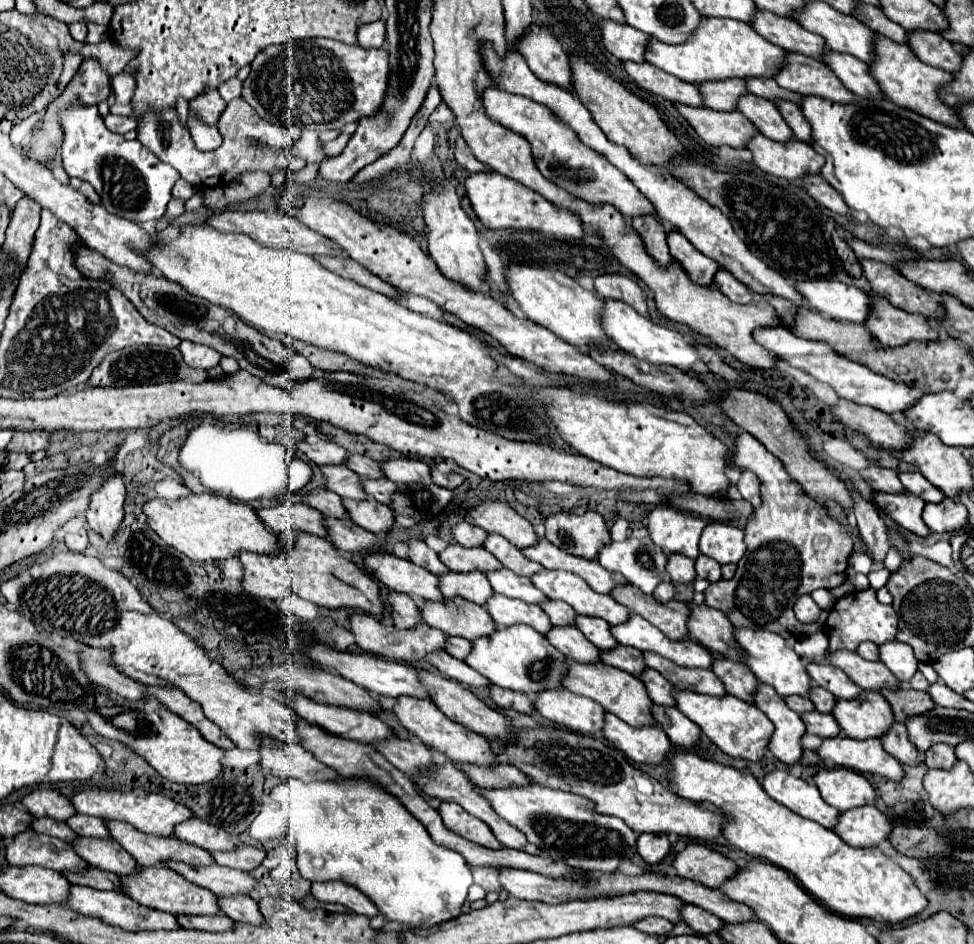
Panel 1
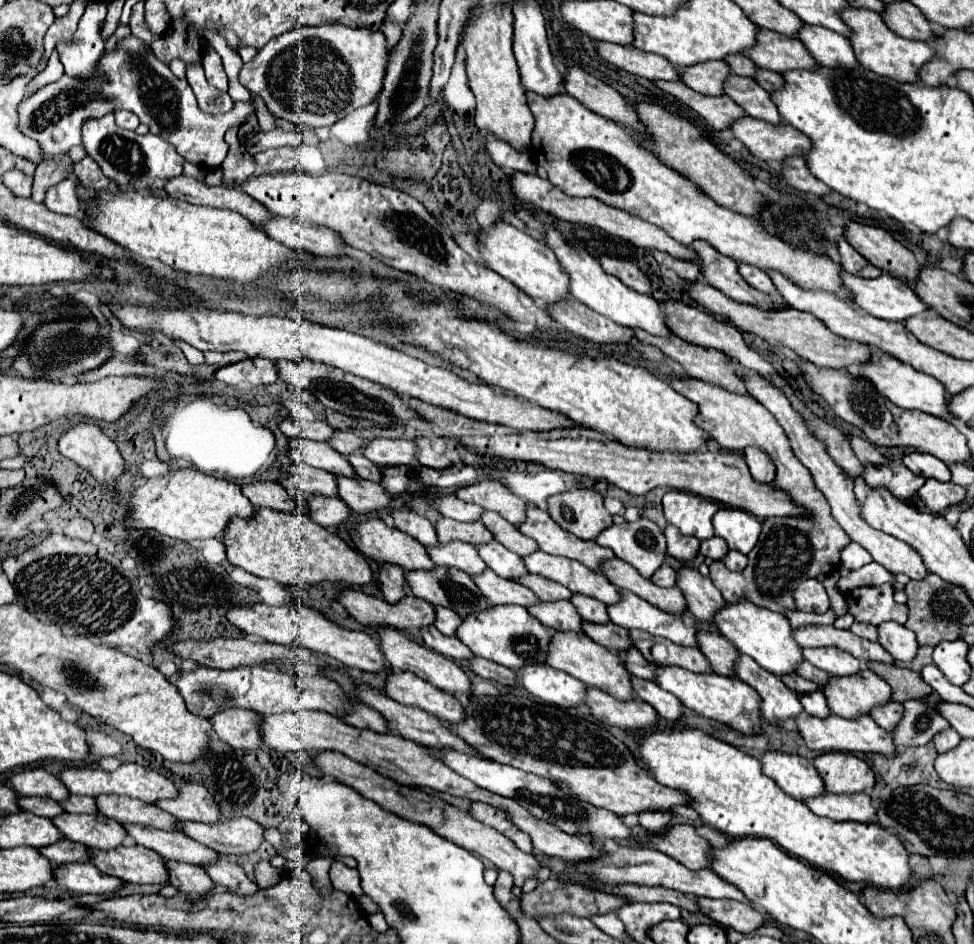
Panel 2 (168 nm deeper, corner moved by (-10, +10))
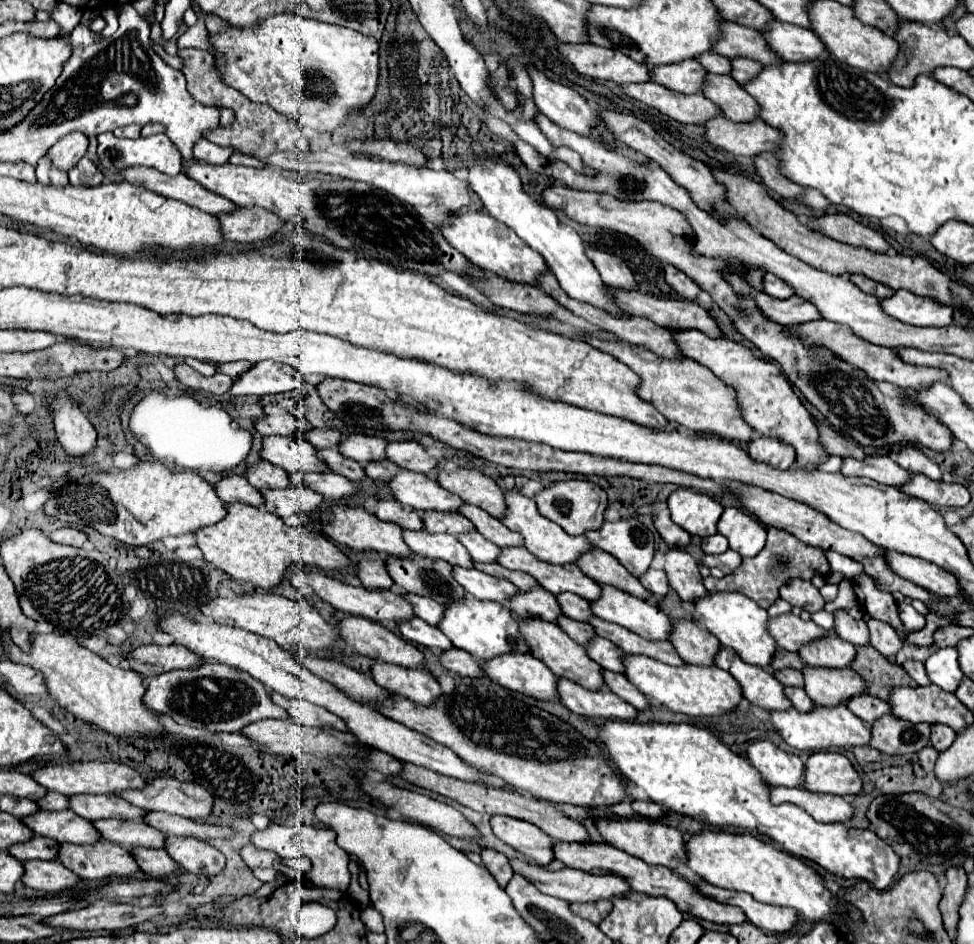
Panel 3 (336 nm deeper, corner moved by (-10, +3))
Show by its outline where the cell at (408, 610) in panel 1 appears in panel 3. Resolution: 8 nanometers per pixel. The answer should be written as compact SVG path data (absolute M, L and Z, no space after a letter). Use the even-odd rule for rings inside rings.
M364 553L364 559L358 563L358 579L370 591L386 591L392 587L386 561L378 553Z

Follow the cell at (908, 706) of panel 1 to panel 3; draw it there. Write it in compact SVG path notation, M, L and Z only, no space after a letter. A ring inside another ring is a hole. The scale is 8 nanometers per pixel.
M872 645L856 647L858 655L852 661L852 669L868 681L868 693L882 699L890 701L890 693L894 687L914 687L916 681L908 677L908 673L894 663L888 663L884 655L880 655Z

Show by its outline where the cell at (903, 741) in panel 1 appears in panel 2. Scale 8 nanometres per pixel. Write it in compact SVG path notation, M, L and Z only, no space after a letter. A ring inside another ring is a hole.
M888 700L884 706L876 706L876 710L872 710L870 716L880 728L884 728L886 732L892 732L896 728L896 724L900 722L902 712L904 712L902 704L894 702L894 700Z

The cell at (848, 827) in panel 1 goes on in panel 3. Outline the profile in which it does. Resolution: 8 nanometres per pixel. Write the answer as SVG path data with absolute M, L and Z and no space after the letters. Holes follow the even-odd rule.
M770 787L772 803L794 803L810 813L818 823L848 823L854 817L850 801L838 795L820 795L806 789L784 789Z

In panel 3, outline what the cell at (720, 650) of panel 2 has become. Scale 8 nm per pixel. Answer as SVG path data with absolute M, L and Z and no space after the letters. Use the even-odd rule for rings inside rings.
M676 619L676 629L672 631L672 645L676 647L678 655L690 665L714 665L714 657L720 651L720 641L712 637L706 629L696 627L694 621Z

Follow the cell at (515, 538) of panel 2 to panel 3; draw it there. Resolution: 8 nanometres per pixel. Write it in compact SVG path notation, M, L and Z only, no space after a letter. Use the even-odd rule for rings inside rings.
M466 503L460 507L460 513L476 525L478 533L482 533L488 541L496 543L498 547L504 549L504 547L522 547L524 545L524 539L520 537L520 533L510 531L506 525L502 525L500 519L488 515L484 509Z

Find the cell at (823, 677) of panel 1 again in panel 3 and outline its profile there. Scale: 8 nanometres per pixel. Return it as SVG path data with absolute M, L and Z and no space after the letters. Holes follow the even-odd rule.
M832 631L832 637L826 637L824 641L814 641L812 645L804 645L804 649L800 649L798 653L800 653L802 661L810 667L844 669L854 661L856 647L842 641Z

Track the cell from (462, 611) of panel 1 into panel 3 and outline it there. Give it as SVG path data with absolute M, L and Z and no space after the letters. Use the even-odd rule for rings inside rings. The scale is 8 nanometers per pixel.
M416 555L412 557L414 561L388 559L388 573L394 579L394 589L400 593L430 597L442 607L466 597L464 587L452 575L452 565L446 561L432 561Z

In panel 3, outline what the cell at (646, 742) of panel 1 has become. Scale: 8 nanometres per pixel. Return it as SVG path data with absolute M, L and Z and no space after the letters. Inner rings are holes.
M570 679L558 681L562 703L576 715L602 719L602 721L634 721L638 711L624 699L616 697L610 689L588 691Z

